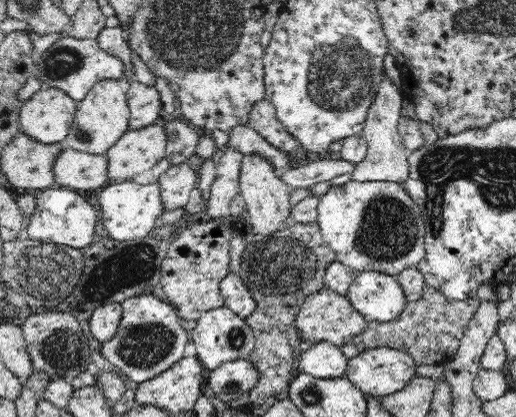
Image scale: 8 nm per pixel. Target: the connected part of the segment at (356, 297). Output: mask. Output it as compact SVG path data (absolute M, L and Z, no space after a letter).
M377 271L357 273L346 296L368 322L393 321L409 302L396 277Z

